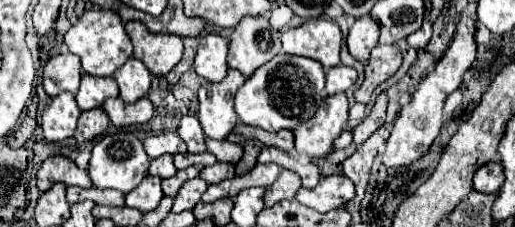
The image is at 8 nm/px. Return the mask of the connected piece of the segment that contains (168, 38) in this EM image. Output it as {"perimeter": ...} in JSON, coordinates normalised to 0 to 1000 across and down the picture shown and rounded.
{"perimeter":[[[249,97],[245,141],[260,194],[260,256],[276,264],[299,335],[326,326],[353,256],[353,167],[342,150],[295,150],[276,97]]]}

